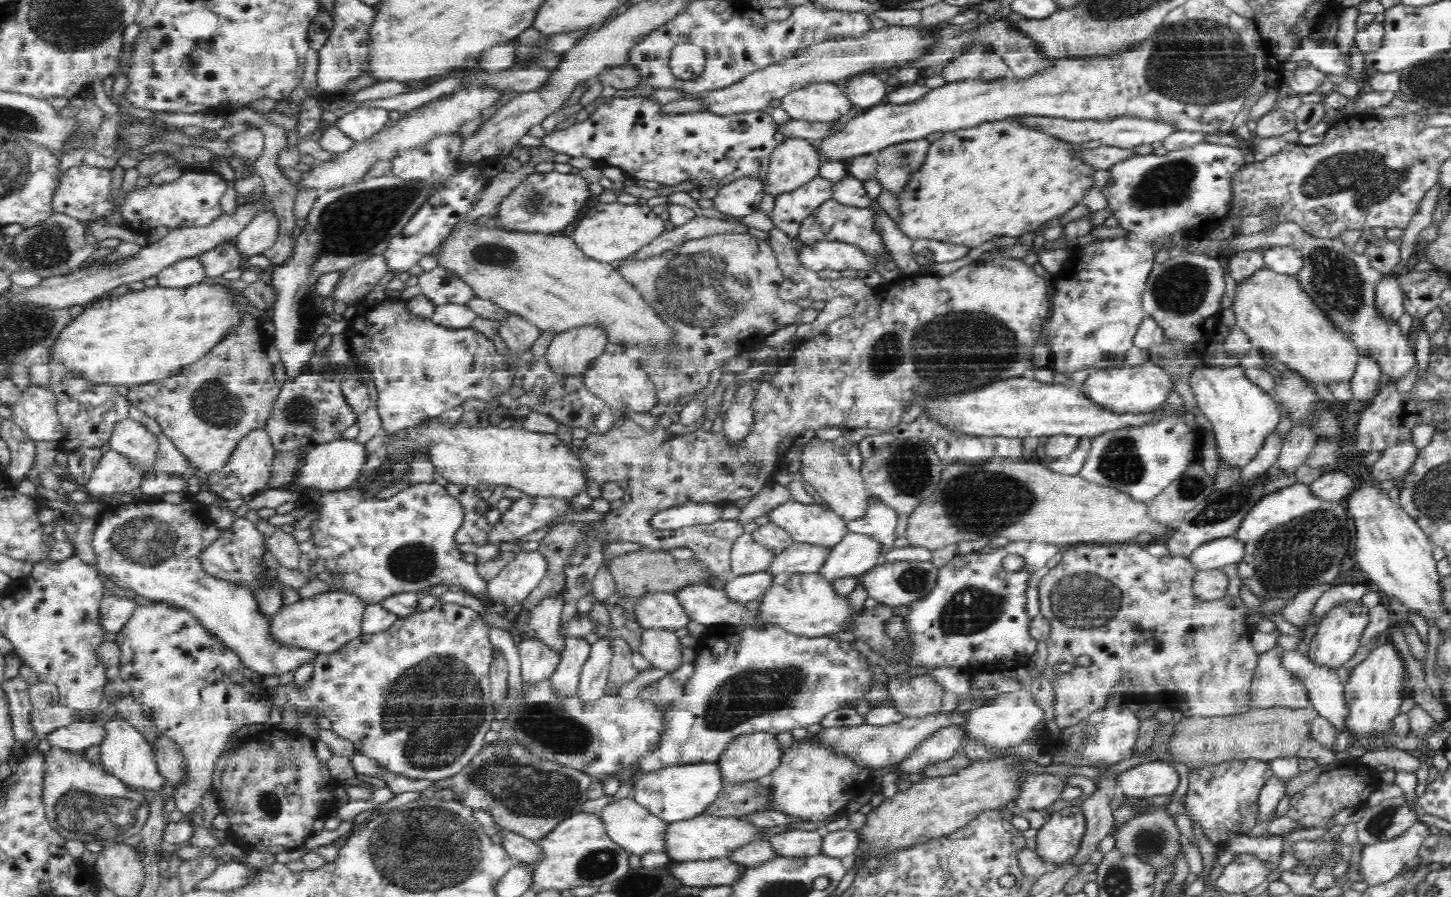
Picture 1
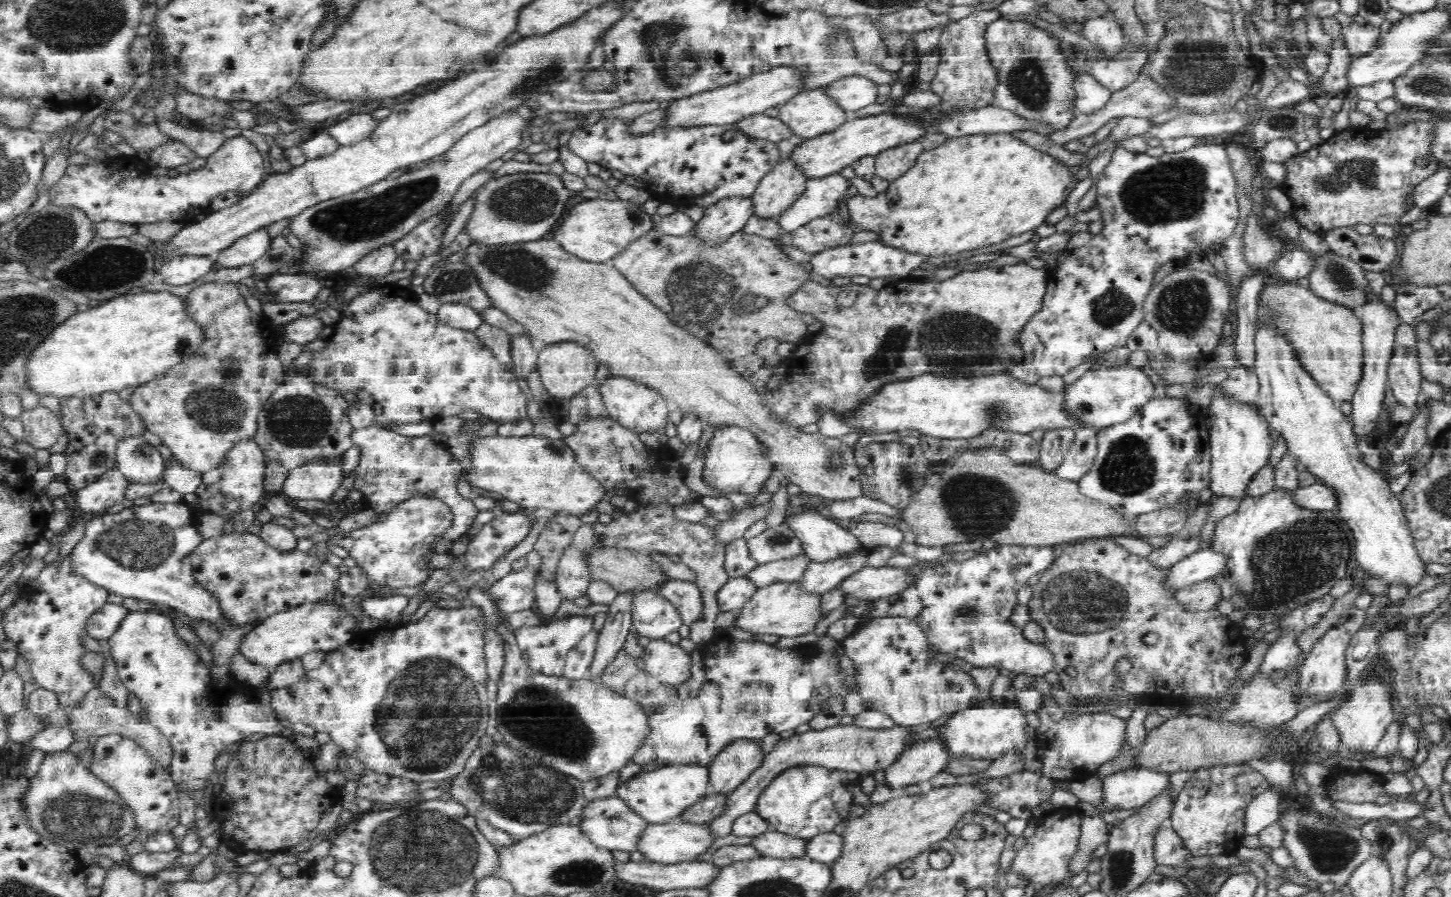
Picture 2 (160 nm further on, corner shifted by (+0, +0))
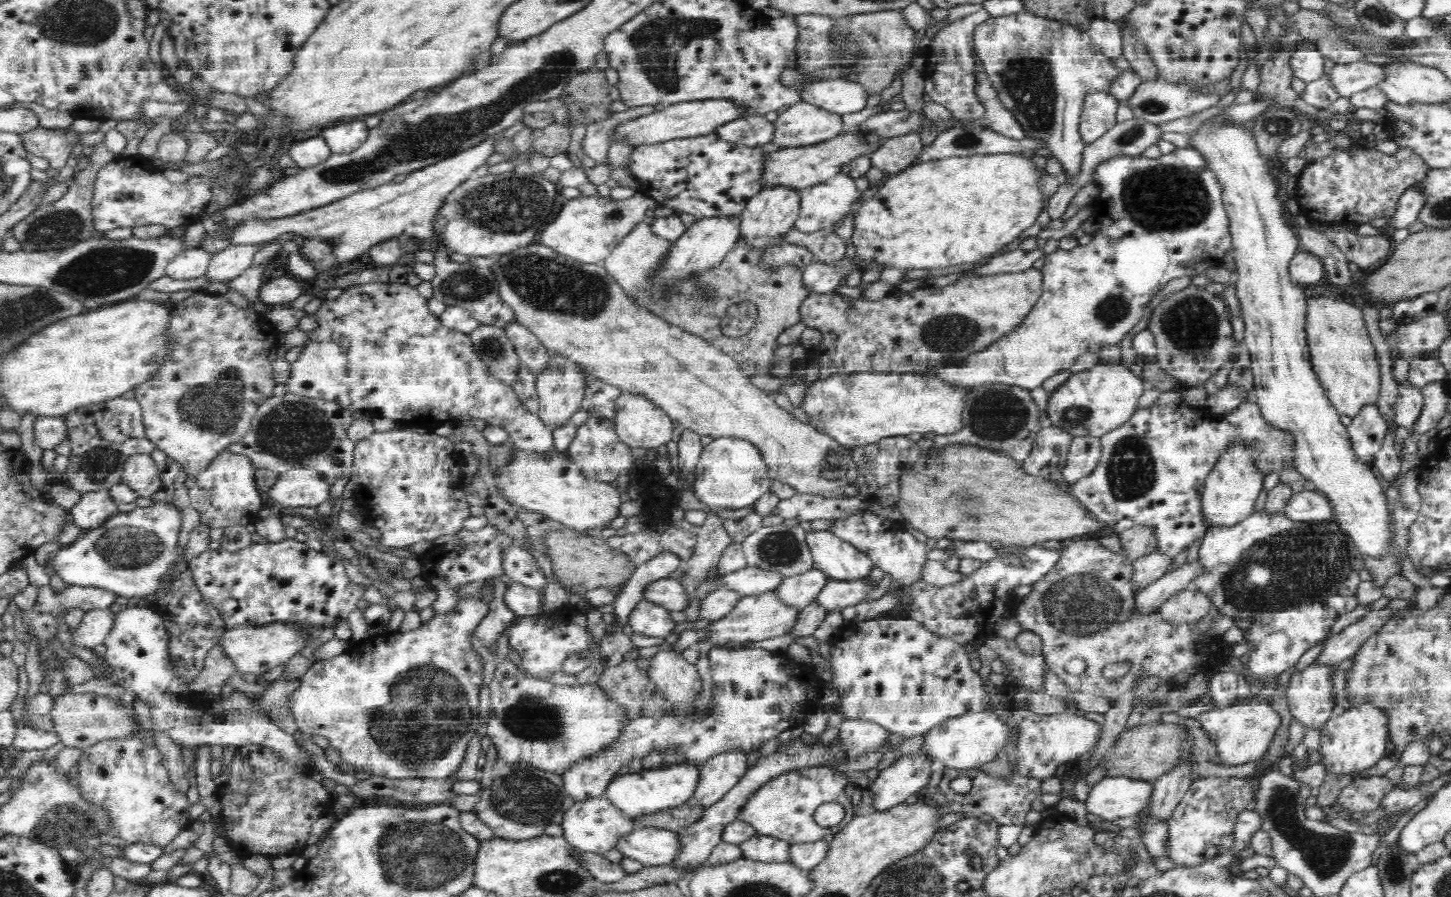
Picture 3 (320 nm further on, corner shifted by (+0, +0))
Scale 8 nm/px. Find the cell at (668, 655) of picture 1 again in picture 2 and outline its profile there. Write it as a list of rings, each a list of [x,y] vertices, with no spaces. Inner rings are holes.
[[[654,638],[644,648],[641,666],[647,676],[676,687],[690,676],[691,657],[678,644]]]

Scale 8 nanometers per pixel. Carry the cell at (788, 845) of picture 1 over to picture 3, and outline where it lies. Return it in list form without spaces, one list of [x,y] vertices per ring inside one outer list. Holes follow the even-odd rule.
[[[758,833],[739,845],[743,850],[743,856],[752,860],[790,861],[792,844],[788,840],[780,840],[777,836]]]

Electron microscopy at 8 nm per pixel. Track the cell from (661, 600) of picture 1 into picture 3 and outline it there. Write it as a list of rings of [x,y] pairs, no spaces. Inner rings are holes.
[[[644,598],[632,611],[629,624],[633,632],[638,634],[667,637],[676,628],[676,622],[672,620],[670,612],[663,604],[656,604]]]

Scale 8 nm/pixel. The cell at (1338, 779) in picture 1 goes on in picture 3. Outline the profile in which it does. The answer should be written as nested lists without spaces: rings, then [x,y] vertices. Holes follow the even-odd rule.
[[[1385,776],[1355,778],[1340,790],[1338,802],[1352,811],[1374,811],[1395,786]]]

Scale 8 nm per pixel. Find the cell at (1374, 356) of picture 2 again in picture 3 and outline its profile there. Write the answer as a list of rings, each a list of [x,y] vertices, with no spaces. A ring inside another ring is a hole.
[[[1377,401],[1368,402],[1351,417],[1347,431],[1353,441],[1353,449],[1362,460],[1372,463],[1375,454],[1382,446],[1386,428],[1387,422],[1380,412]]]

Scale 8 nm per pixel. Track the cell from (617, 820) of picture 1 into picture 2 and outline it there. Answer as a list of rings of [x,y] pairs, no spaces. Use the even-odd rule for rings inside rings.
[[[617,795],[590,803],[584,810],[583,817],[582,828],[598,846],[629,853],[637,849],[642,834],[651,825],[650,821],[638,815],[624,799]]]

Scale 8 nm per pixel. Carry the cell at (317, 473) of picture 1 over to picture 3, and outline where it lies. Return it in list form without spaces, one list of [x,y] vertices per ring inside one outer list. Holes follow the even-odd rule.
[[[306,467],[281,473],[269,496],[286,507],[317,507],[330,496],[332,482]]]

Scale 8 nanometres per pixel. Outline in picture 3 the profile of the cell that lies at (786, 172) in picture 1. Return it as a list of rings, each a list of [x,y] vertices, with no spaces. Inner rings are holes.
[[[787,184],[766,185],[758,194],[747,200],[741,212],[741,236],[756,247],[767,246],[770,242],[778,243],[780,234],[788,232],[793,227],[800,204],[801,196],[798,188]]]

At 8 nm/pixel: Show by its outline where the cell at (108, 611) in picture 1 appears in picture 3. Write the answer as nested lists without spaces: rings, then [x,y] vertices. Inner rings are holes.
[[[111,607],[85,612],[83,623],[72,633],[73,641],[87,649],[103,644],[114,626],[116,617],[117,614]]]

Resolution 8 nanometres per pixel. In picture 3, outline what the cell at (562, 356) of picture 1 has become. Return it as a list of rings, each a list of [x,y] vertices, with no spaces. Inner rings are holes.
[[[550,352],[546,366],[537,374],[535,391],[537,391],[540,403],[537,415],[551,429],[564,424],[571,415],[574,415],[581,408],[588,388],[586,384],[587,375],[586,368],[577,359],[562,353]]]

